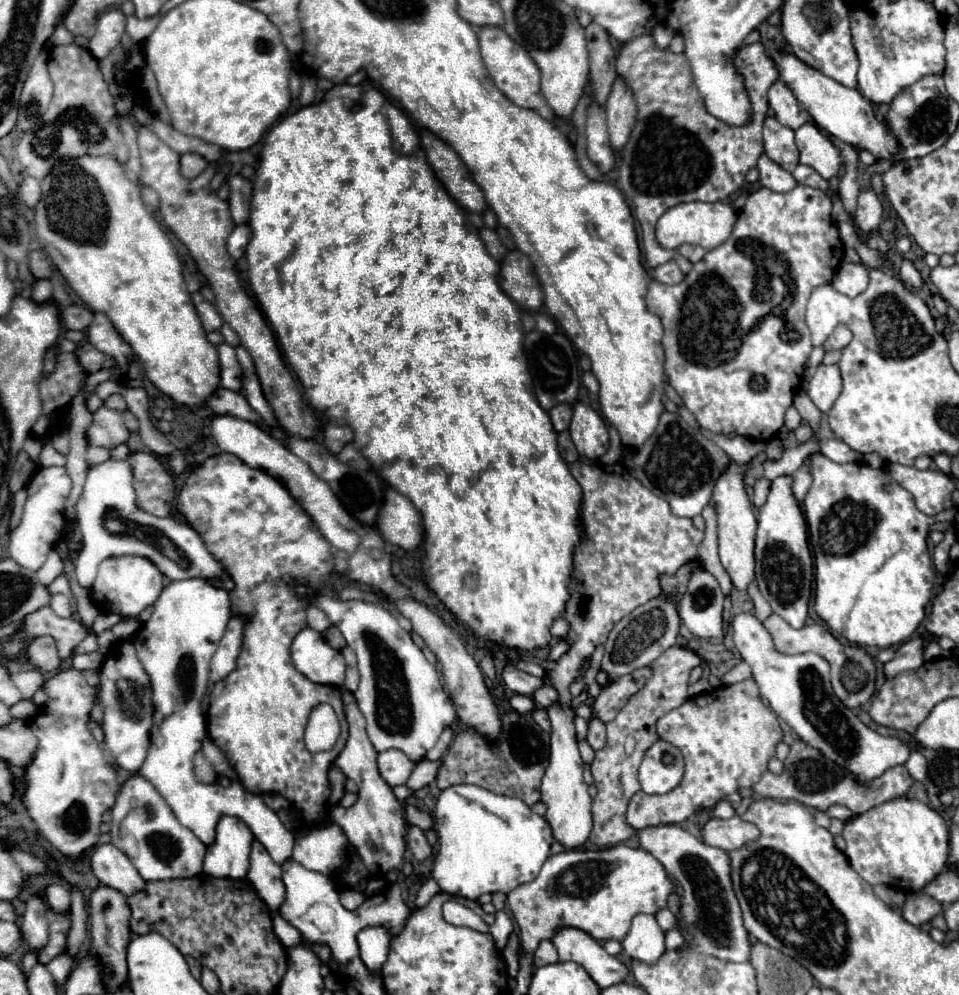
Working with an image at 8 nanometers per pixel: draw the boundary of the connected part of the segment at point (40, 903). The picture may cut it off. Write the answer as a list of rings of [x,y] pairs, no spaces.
[[[31,896],[27,900],[27,908],[23,914],[23,924],[21,924],[21,934],[33,952],[37,952],[39,948],[43,948],[47,944],[49,924],[47,924],[45,912],[47,912],[47,904],[41,896]]]

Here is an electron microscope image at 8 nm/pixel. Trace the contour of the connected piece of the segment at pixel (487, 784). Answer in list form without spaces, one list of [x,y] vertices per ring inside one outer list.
[[[517,712],[503,716],[505,736],[497,744],[489,744],[483,736],[477,736],[473,730],[459,732],[441,758],[437,772],[437,786],[441,790],[453,784],[475,784],[495,794],[521,798],[527,806],[539,802],[539,784],[549,760],[549,734],[543,732],[535,720],[525,718]]]

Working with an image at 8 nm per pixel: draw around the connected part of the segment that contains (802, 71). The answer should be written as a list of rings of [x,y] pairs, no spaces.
[[[775,52],[771,58],[775,62],[775,68],[779,70],[779,80],[785,82],[785,86],[793,92],[793,96],[801,102],[801,106],[809,112],[809,116],[815,120],[819,128],[823,128],[825,132],[829,132],[845,144],[869,150],[879,160],[893,156],[893,136],[889,136],[889,128],[885,128],[885,124],[875,118],[871,104],[861,96],[859,90],[845,88],[833,78],[801,62],[791,52]]]

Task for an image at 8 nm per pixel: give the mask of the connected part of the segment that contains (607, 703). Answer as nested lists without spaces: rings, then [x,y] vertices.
[[[639,668],[631,674],[621,676],[613,684],[609,684],[607,688],[603,688],[593,704],[591,718],[611,722],[617,716],[617,712],[627,704],[629,696],[633,696],[637,690],[643,688],[643,684],[647,682],[649,676],[651,676],[651,668]]]

